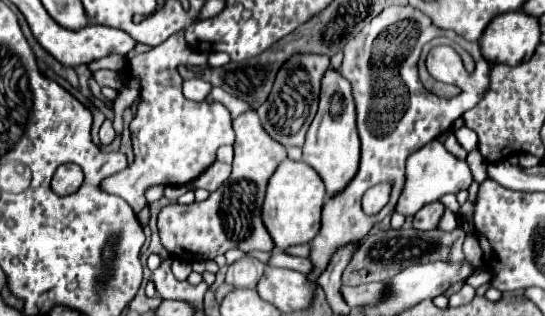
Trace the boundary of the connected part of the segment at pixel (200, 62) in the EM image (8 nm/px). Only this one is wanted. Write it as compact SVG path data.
M182 33L168 37L158 47L152 47L148 53L128 61L130 73L142 83L140 105L134 121L130 123L134 163L128 169L104 179L100 189L122 197L134 213L146 205L146 187L188 185L214 163L216 149L220 145L234 143L232 119L226 107L220 103L196 103L182 95L182 77L178 75L178 65L205 67L207 61L208 54L190 49Z

